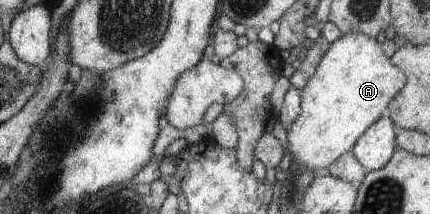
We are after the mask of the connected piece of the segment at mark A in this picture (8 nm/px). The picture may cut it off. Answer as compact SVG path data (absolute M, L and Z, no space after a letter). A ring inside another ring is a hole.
M357 31L341 35L329 45L303 87L299 117L286 129L287 151L293 163L324 172L341 155L352 151L357 139L386 114L407 77L391 63L381 45L375 37Z

